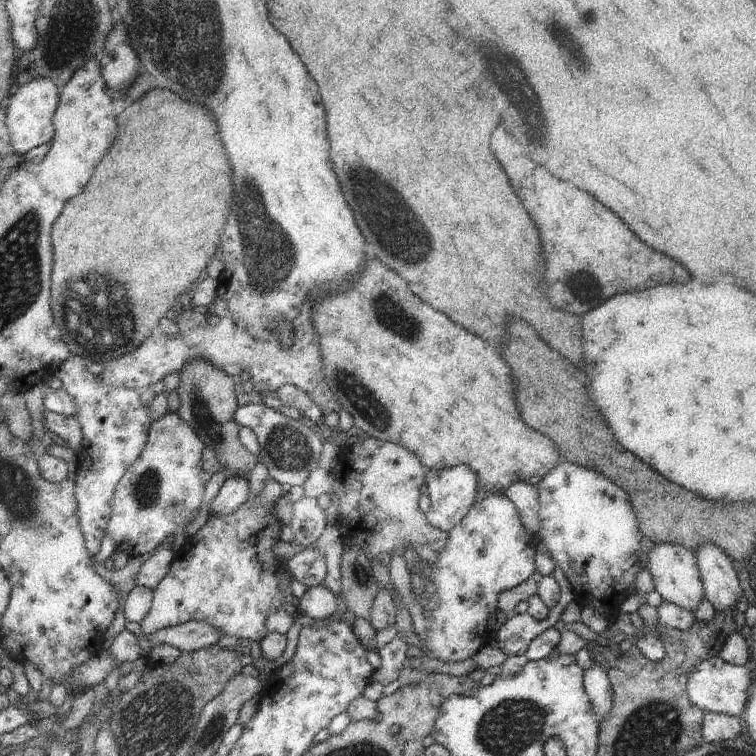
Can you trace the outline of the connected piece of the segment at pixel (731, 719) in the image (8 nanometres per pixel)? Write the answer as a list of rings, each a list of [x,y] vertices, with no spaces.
[[[704,712],[700,728],[703,742],[715,744],[717,741],[734,739],[741,730],[739,722],[739,717],[723,713]]]

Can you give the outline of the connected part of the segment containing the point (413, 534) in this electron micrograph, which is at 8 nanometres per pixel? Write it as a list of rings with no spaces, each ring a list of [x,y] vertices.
[[[374,437],[350,439],[346,449],[337,470],[331,472],[333,480],[335,480],[335,475],[341,480],[335,480],[331,492],[328,493],[329,497],[333,495],[339,497],[340,517],[335,534],[341,539],[342,549],[355,548],[363,552],[369,562],[378,561],[380,564],[381,554],[386,554],[389,558],[393,553],[403,556],[408,548],[415,550],[418,545],[427,544],[437,552],[445,550],[443,546],[447,544],[447,531],[429,524],[425,512],[419,509],[419,497],[421,496],[419,488],[426,484],[427,469],[417,454],[410,452],[409,448],[397,442],[381,441]]]

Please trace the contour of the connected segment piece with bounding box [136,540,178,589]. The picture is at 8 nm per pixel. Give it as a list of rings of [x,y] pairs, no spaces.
[[[167,540],[153,556],[141,565],[136,579],[138,585],[149,586],[151,589],[157,588],[157,584],[160,584],[169,574],[170,564],[177,554],[175,548],[169,548],[169,540]]]

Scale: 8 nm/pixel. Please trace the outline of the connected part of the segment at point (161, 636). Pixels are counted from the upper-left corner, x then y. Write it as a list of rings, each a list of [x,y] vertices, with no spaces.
[[[192,621],[177,627],[163,629],[155,634],[144,635],[150,641],[150,646],[167,644],[176,647],[180,652],[199,651],[209,646],[217,645],[222,640],[221,630],[217,630],[213,624],[204,621]]]

